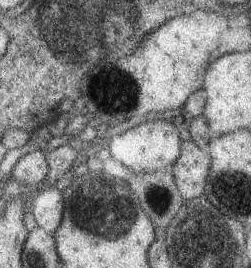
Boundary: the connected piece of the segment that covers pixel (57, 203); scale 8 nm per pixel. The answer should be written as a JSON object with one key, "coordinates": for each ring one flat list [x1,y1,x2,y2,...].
{"coordinates":[[48,187,33,198,31,214,38,227,52,234,60,226,63,208,63,196,56,187]]}

